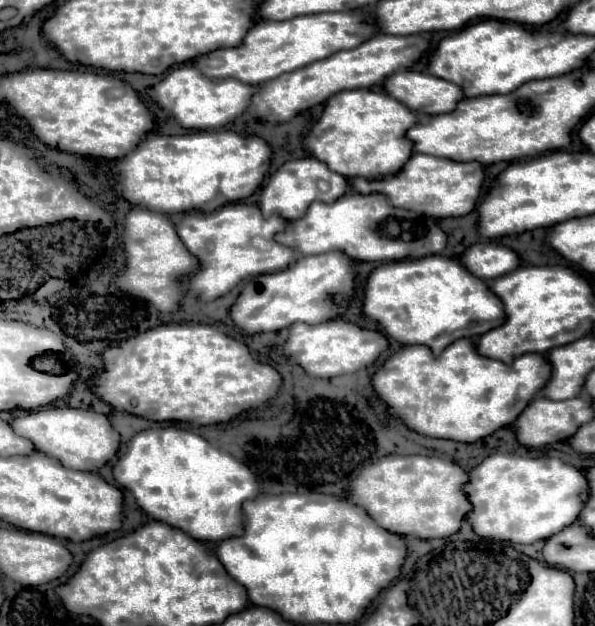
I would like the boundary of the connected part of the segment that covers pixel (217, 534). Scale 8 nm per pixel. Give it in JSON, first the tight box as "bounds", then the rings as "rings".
{"bounds":[113,427,257,543],"rings":[[[161,427],[161,429],[145,429],[133,435],[129,441],[127,453],[117,459],[113,465],[113,477],[115,481],[129,489],[135,495],[137,505],[155,521],[163,521],[167,525],[175,525],[175,529],[181,529],[189,537],[197,541],[209,541],[219,543],[227,537],[241,535],[241,505],[245,499],[257,497],[257,479],[237,459],[233,459],[229,453],[219,451],[211,447],[203,437],[179,429],[179,427]]]}

